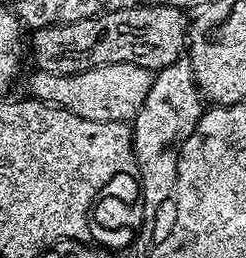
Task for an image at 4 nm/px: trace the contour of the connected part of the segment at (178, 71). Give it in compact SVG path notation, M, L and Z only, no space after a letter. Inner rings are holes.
M182 57L154 74L151 93L147 93L147 101L143 101L139 113L131 120L136 176L141 180L141 200L145 202L143 220L146 224L155 222L157 210L168 199L170 202L174 198L181 147L201 120L202 110L203 99L197 90L195 73L188 58Z

